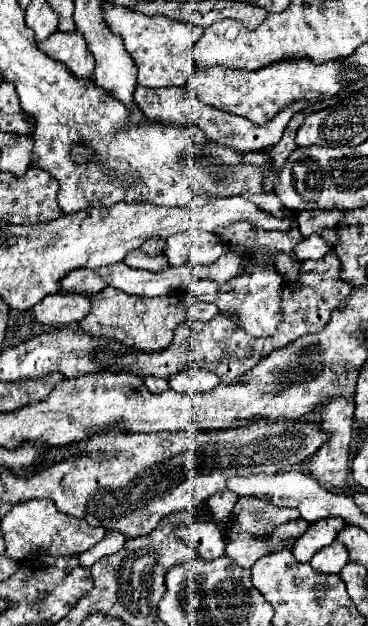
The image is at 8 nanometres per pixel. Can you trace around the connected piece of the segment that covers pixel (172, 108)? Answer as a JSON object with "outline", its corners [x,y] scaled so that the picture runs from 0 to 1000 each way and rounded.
{"outline":[[[375,137],[364,147],[364,160],[375,163],[375,169],[391,176],[402,192],[435,192],[435,195],[457,195],[457,198],[478,198],[478,201],[505,201],[505,198],[527,198],[538,201],[560,220],[571,227],[587,227],[598,233],[620,233],[652,243],[685,243],[685,240],[717,240],[750,227],[761,227],[766,211],[783,198],[783,192],[793,188],[799,179],[829,177],[842,168],[832,161],[804,163],[772,176],[761,176],[761,182],[750,182],[750,188],[739,188],[728,198],[717,201],[690,201],[679,198],[668,188],[636,185],[636,182],[609,182],[603,176],[587,176],[565,166],[549,166],[533,150],[522,144],[511,144],[505,137],[495,141],[386,141]]]}

